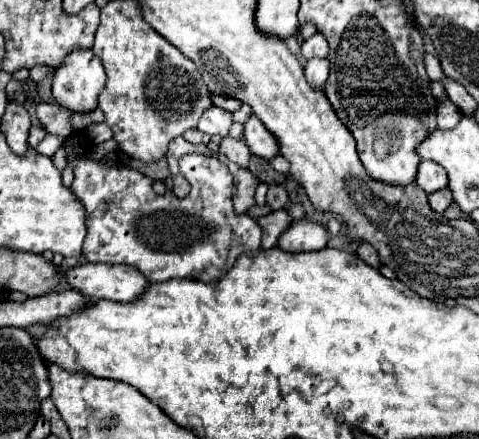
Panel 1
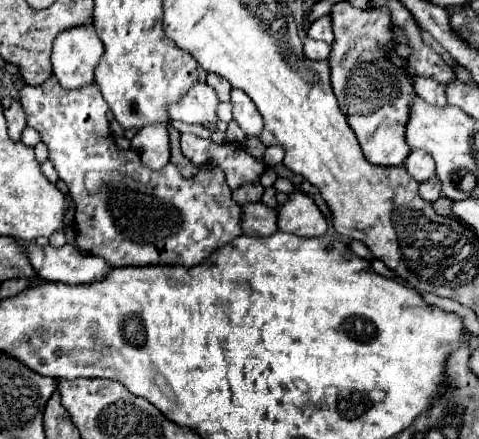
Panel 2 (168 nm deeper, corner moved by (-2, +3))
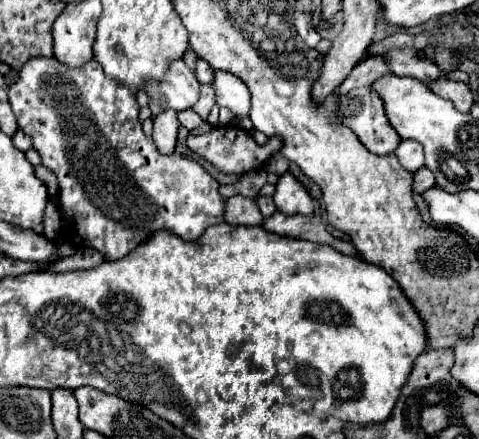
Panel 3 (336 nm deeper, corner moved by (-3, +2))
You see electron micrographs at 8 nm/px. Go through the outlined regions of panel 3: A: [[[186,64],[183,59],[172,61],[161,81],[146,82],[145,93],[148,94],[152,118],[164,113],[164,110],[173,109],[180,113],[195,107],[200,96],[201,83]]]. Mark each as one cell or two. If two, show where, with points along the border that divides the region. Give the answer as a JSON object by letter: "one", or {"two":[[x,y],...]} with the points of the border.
{"A":"one"}

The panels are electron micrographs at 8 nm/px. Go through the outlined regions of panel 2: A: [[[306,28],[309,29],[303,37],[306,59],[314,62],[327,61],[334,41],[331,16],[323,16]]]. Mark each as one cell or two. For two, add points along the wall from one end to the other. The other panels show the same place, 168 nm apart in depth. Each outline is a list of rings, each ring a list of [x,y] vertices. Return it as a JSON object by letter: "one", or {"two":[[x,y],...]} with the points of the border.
{"A":{"two":[[304,37],[323,40],[331,45]]}}

